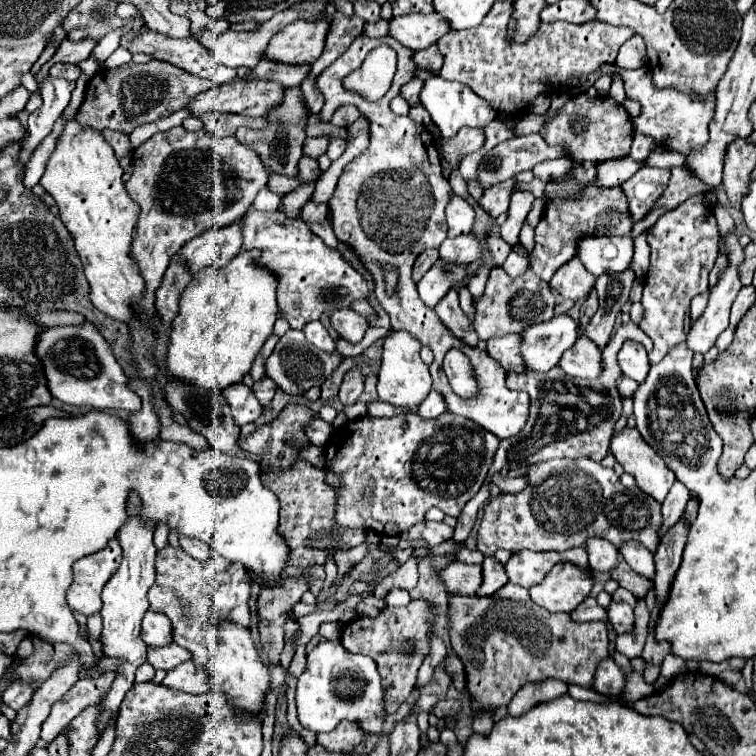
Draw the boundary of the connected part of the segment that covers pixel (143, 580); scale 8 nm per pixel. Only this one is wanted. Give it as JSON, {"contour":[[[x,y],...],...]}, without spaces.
{"contour":[[[129,495],[129,521],[121,531],[117,533],[117,539],[123,547],[123,561],[117,569],[117,573],[109,579],[109,583],[103,587],[103,631],[101,631],[101,643],[103,643],[103,655],[111,659],[123,659],[123,663],[115,669],[115,679],[105,693],[105,697],[97,703],[99,707],[99,717],[97,717],[97,731],[103,735],[109,727],[109,721],[117,715],[119,705],[125,697],[125,693],[133,687],[135,683],[135,671],[145,663],[145,653],[147,645],[141,641],[139,631],[141,631],[141,619],[145,611],[149,609],[147,603],[147,591],[153,585],[155,579],[155,555],[157,549],[153,545],[153,527],[143,525],[137,519],[137,513],[141,509],[141,501],[137,495]]]}

